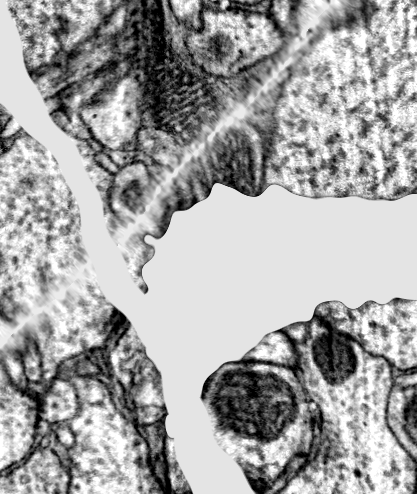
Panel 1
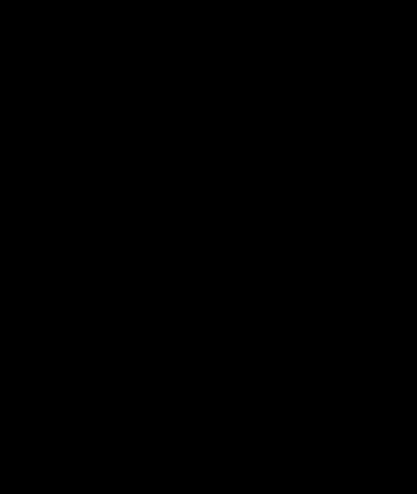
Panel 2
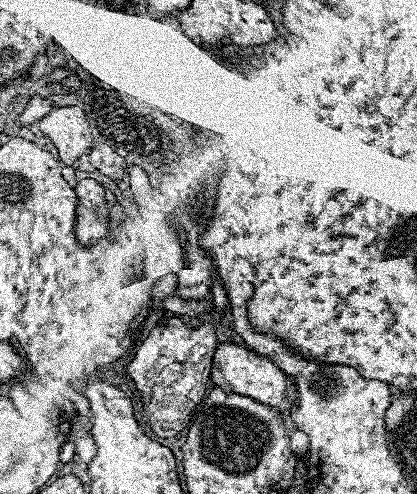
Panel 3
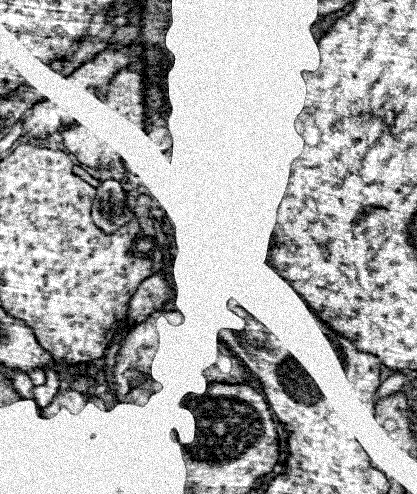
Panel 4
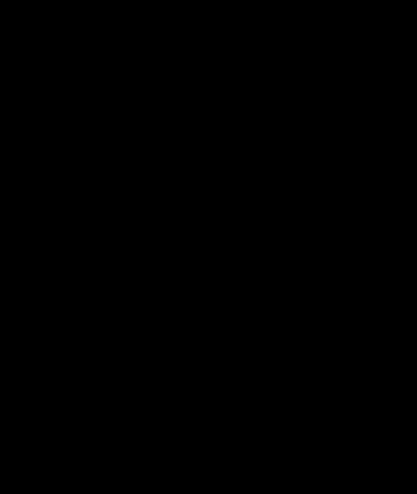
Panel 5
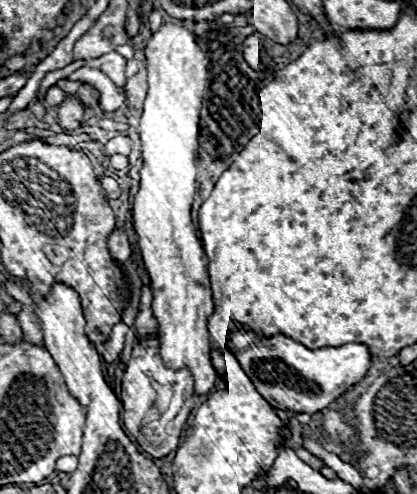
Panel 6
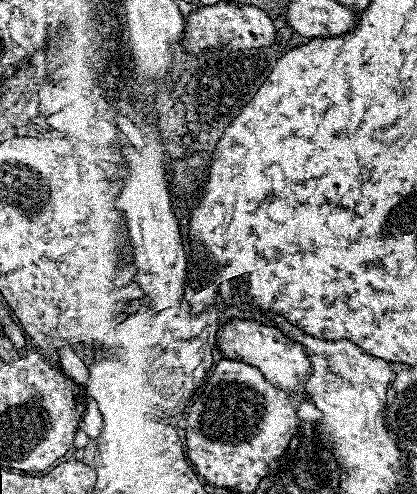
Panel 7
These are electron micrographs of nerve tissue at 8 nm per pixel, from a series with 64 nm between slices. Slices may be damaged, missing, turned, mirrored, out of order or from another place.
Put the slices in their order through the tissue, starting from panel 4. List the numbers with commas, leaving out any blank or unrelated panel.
4, 1, 3, 7, 6

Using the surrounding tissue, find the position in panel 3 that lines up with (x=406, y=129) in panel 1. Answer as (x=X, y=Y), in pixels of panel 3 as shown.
(x=387, y=121)

